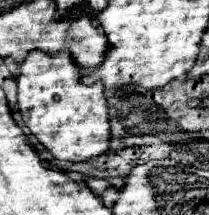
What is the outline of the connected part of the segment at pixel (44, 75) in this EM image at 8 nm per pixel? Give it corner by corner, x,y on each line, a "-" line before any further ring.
30,50
24,62
20,62
20,76
16,82
22,120
54,158
82,162
108,150
110,124
104,86
102,82
84,84
82,68
74,62
70,52
46,54
42,50

